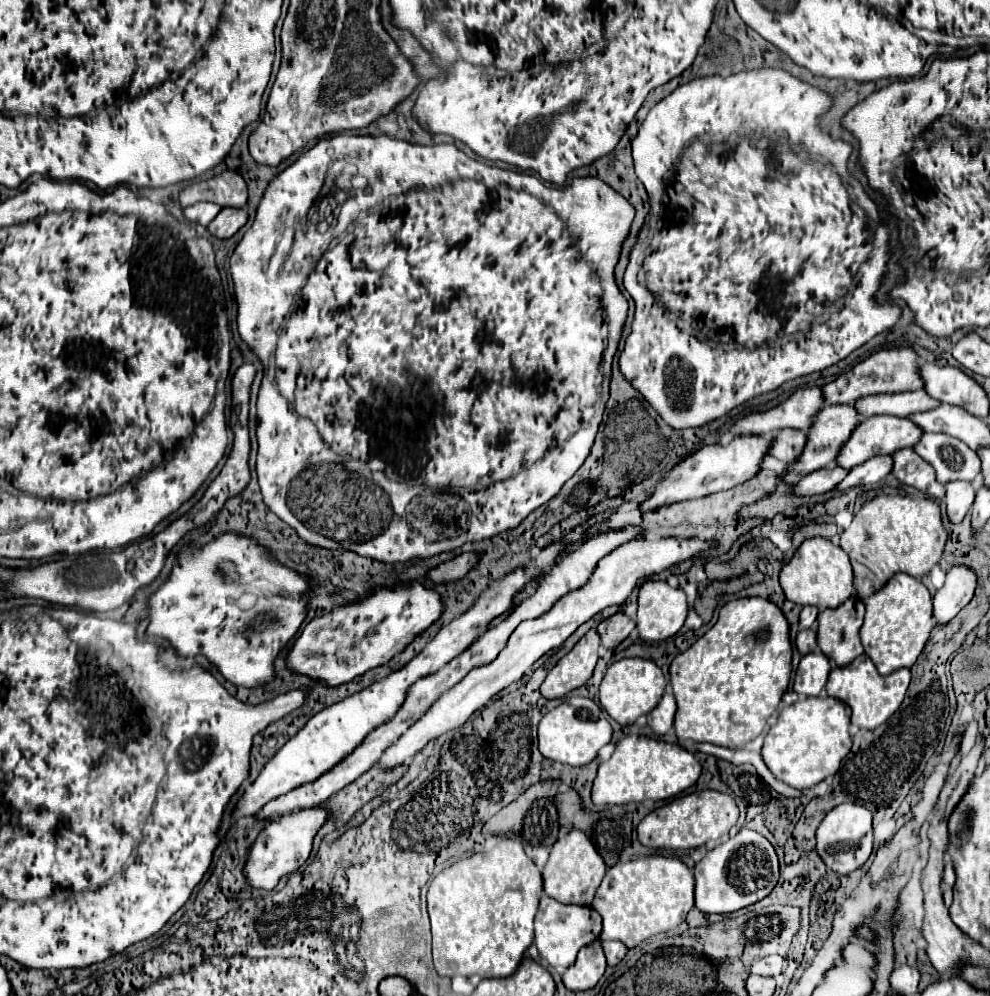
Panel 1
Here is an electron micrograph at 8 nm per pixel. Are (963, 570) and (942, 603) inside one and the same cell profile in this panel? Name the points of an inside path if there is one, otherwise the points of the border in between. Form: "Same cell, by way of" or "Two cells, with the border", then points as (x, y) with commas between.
Same cell, by way of (951, 587)

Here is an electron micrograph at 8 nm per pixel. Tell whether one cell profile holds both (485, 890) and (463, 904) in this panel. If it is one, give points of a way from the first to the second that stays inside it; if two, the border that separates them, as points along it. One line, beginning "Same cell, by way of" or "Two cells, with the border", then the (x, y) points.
Same cell, by way of (474, 900)

